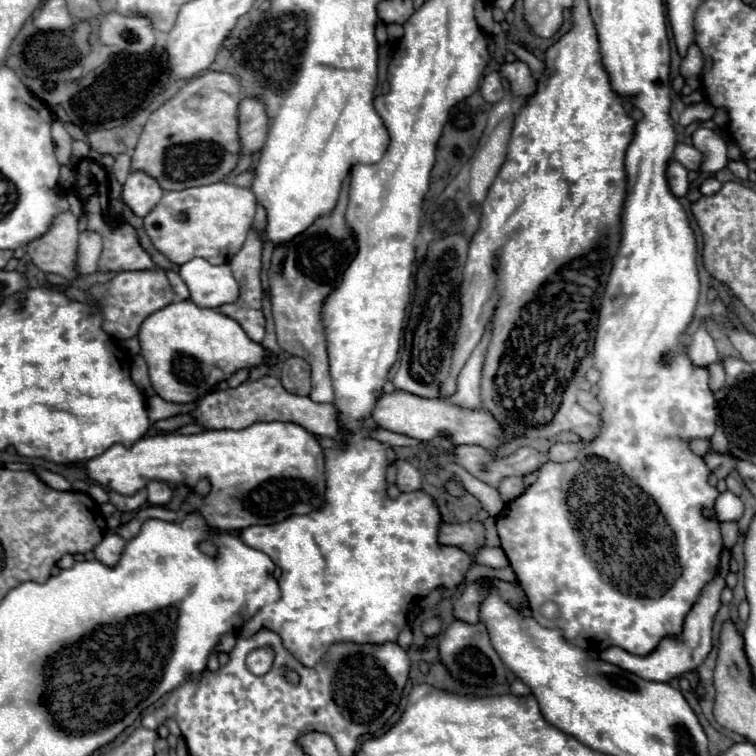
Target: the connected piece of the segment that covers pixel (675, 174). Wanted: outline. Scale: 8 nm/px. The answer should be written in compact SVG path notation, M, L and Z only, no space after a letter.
M672 160L668 164L668 184L670 184L670 190L672 190L674 196L686 196L686 192L690 188L690 184L688 184L688 172L676 160Z

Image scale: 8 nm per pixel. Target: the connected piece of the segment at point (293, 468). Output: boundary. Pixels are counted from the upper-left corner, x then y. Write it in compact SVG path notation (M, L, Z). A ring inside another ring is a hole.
M258 422L244 430L204 430L200 434L156 434L140 438L134 446L126 448L122 444L114 444L104 454L88 460L88 476L96 480L100 486L116 490L120 494L134 494L144 488L150 480L162 480L170 486L186 484L190 494L182 504L184 512L200 510L206 518L208 526L218 530L244 530L254 524L276 524L286 520L288 516L300 516L314 512L324 506L326 496L326 468L324 468L324 448L314 434L306 428L300 428L292 422ZM200 478L208 478L212 484L212 492L206 498L200 498L194 492L194 486Z

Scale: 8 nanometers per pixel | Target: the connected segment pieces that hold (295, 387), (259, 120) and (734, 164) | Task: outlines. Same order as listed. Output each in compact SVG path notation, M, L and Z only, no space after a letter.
M288 358L282 366L282 386L298 396L310 392L310 366L304 358Z
M244 98L238 108L238 136L242 150L240 154L254 154L262 148L268 130L268 116L264 106L254 98Z
M730 160L730 162L728 162L728 170L730 170L736 178L740 178L740 180L746 180L746 178L748 178L748 166L746 166L742 160Z

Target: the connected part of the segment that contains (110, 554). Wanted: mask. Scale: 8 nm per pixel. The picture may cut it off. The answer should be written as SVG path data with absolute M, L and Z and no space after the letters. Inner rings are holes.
M112 532L112 534L106 534L104 540L94 548L94 556L106 566L114 566L120 560L124 546L126 546L126 540L116 532Z

